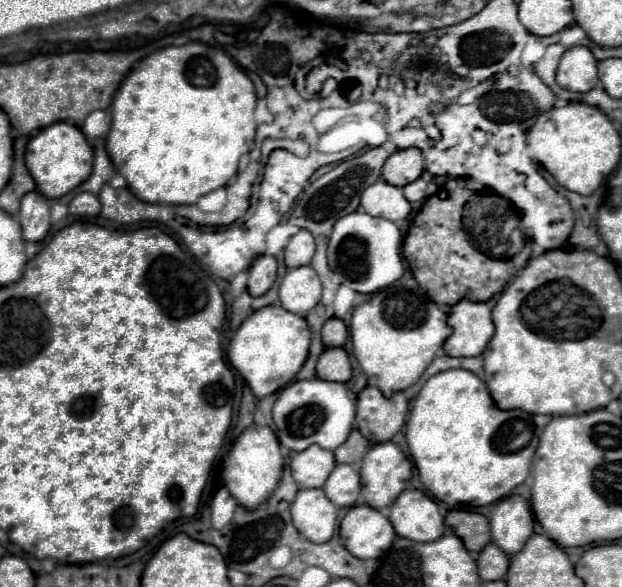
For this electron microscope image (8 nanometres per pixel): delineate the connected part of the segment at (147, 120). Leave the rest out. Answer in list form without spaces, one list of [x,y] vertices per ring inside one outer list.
[[[187,43],[187,45],[181,46],[167,46],[165,48],[156,50],[147,55],[127,77],[125,81],[121,83],[119,91],[115,93],[115,99],[113,99],[113,121],[109,132],[106,136],[106,148],[115,169],[125,177],[127,181],[127,187],[133,191],[133,195],[145,203],[167,203],[167,205],[191,205],[195,203],[199,197],[227,185],[227,181],[231,177],[237,175],[237,165],[239,165],[239,159],[251,151],[253,147],[253,137],[255,137],[255,129],[257,129],[257,123],[253,119],[253,111],[255,111],[255,101],[257,101],[257,95],[255,95],[255,87],[251,83],[251,79],[245,75],[245,71],[225,53],[225,51],[219,51],[217,47],[207,47],[205,43]]]

